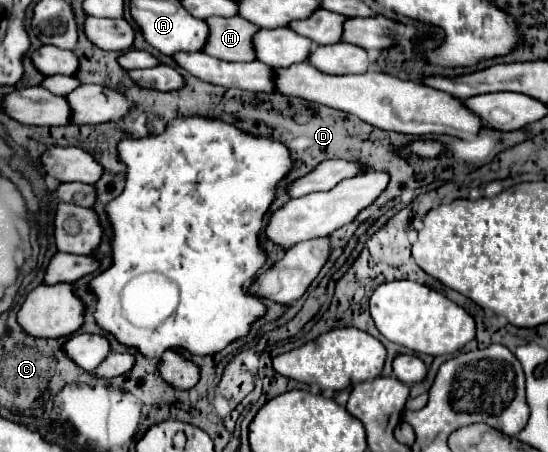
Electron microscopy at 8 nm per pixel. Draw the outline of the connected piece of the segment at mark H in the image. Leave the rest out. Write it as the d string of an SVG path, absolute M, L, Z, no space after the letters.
M240 16L206 18L208 24L208 40L202 52L226 60L226 62L252 62L256 56L252 54L252 34L256 34L258 26L244 22Z

